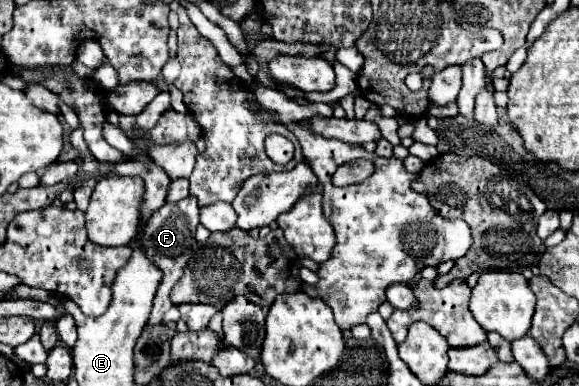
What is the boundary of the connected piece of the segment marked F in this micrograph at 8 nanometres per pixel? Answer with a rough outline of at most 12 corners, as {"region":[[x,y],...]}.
{"region":[[198,201],[166,203],[142,235],[164,273],[148,325],[172,307],[170,289],[196,249]]}

